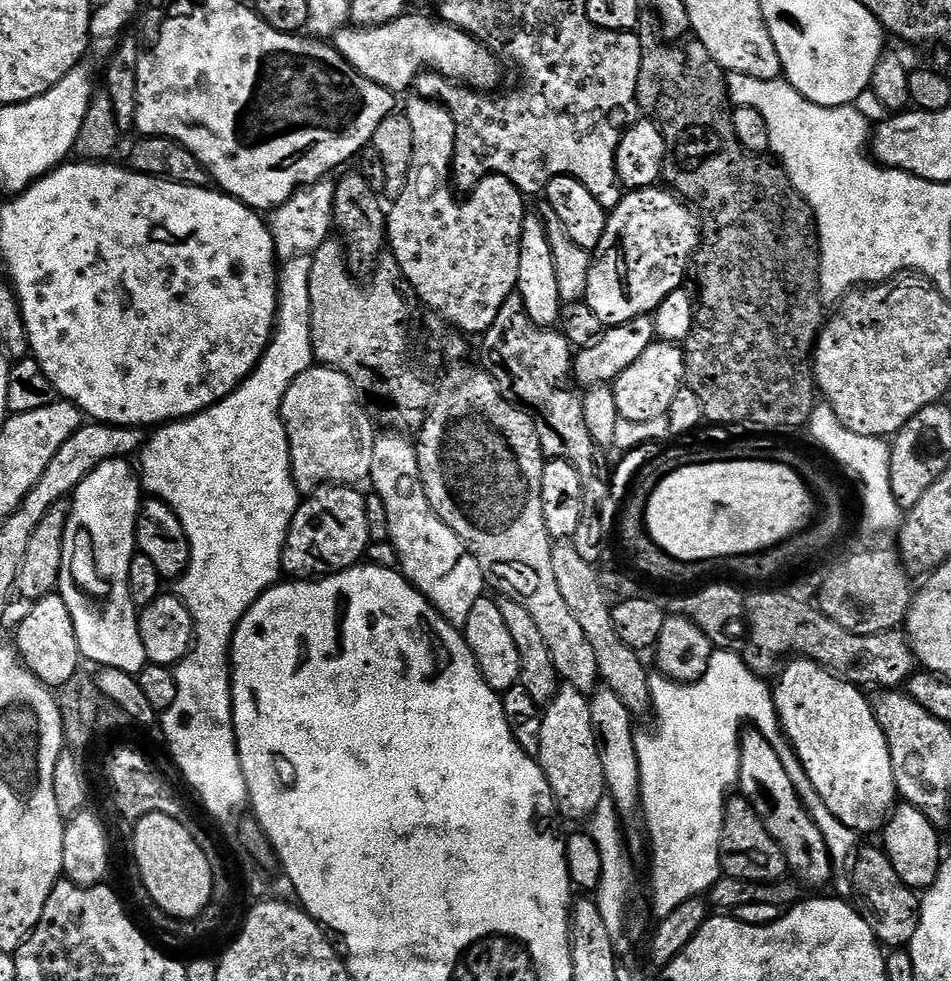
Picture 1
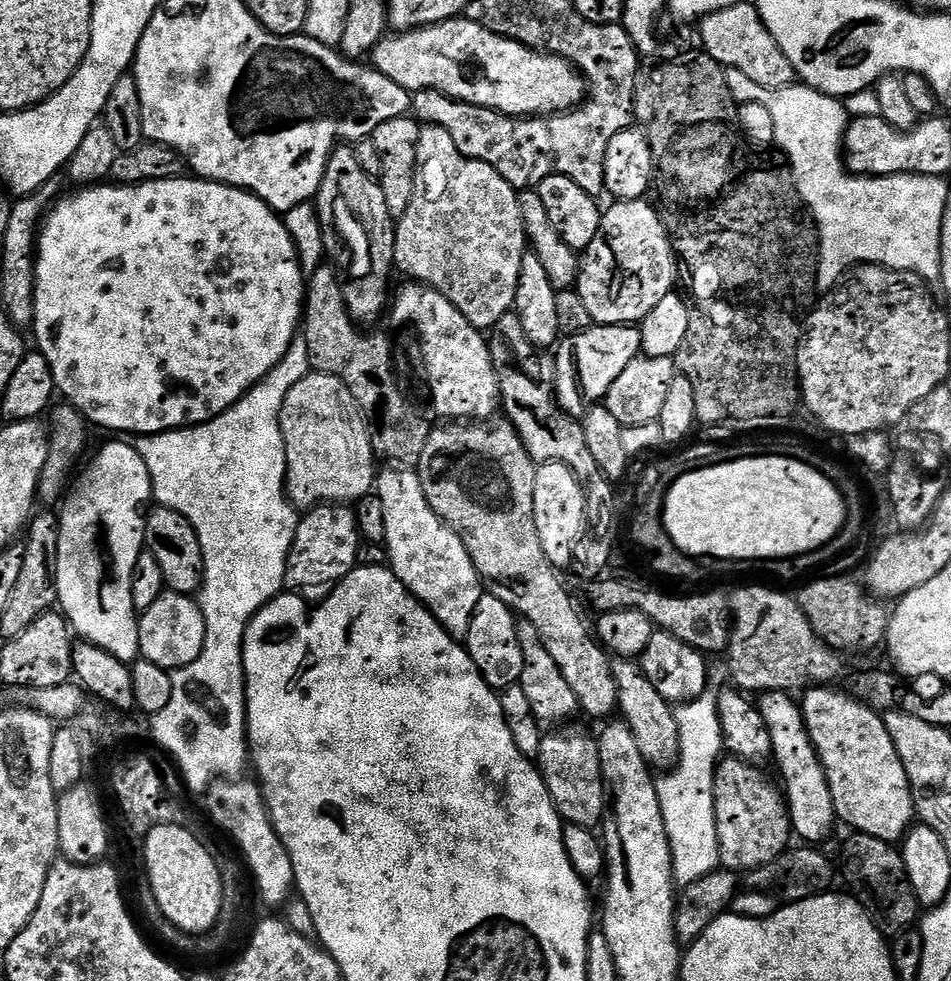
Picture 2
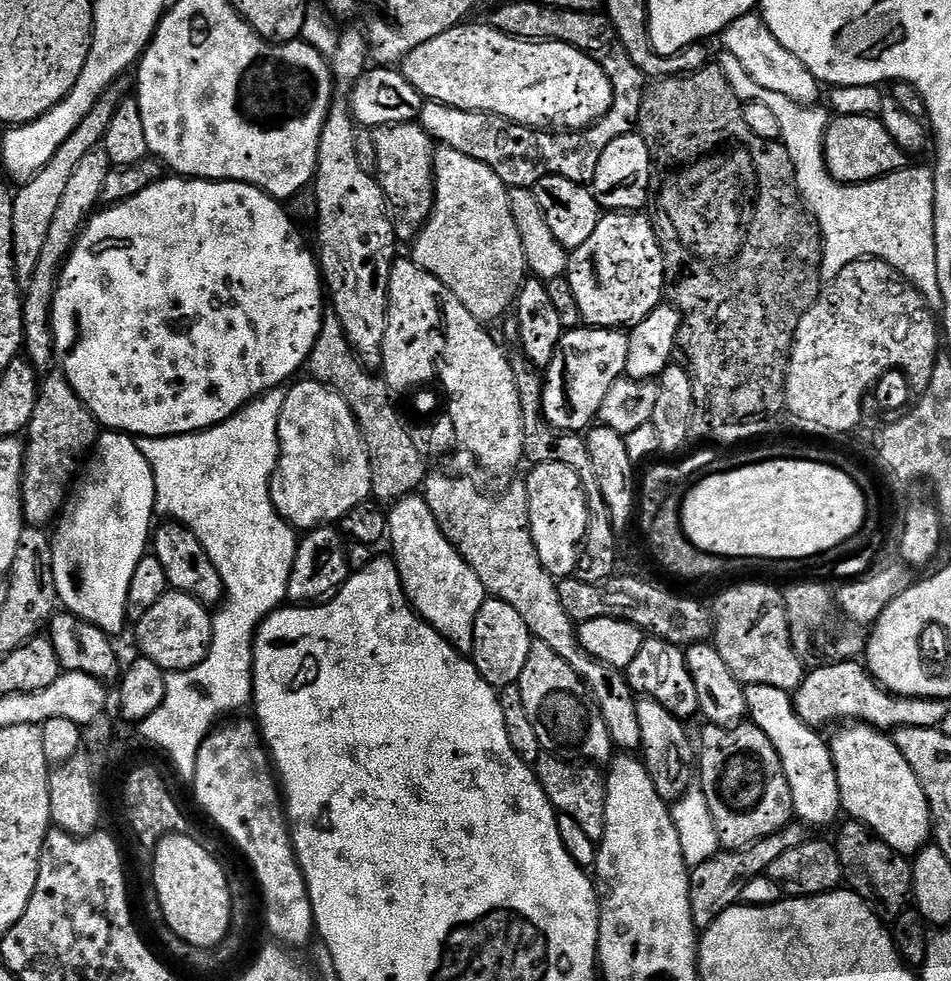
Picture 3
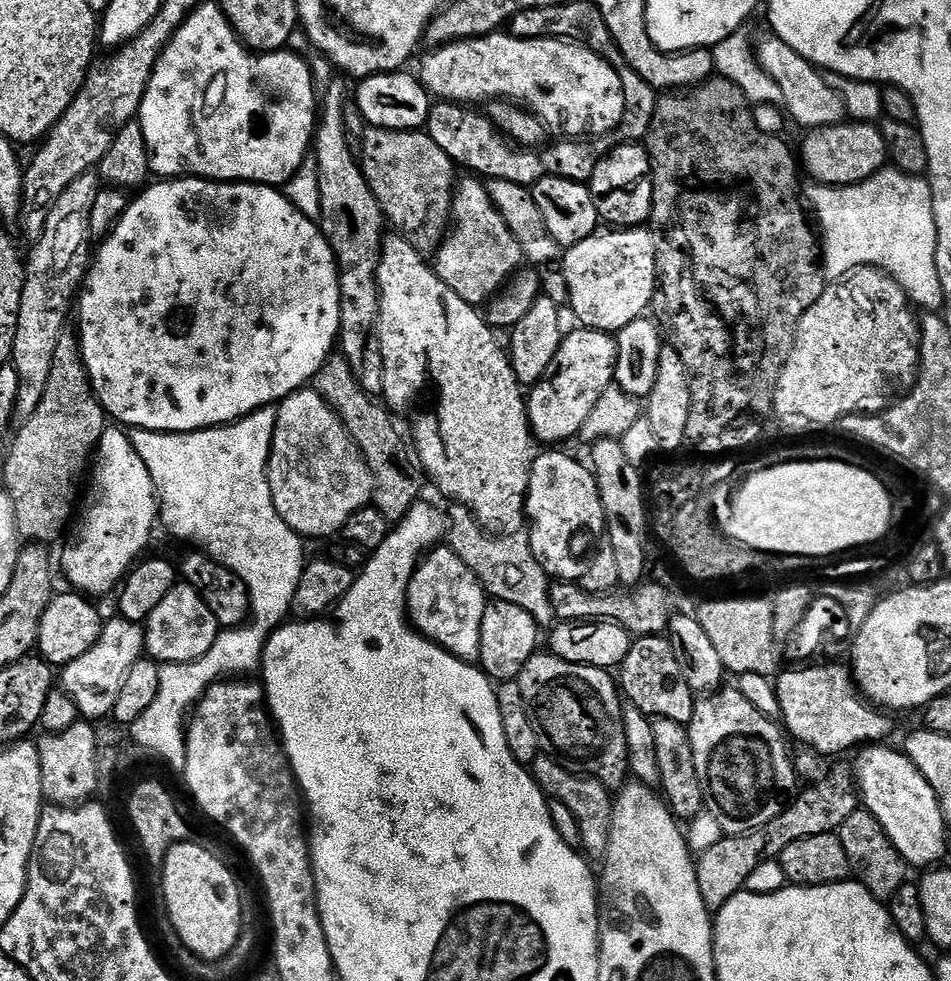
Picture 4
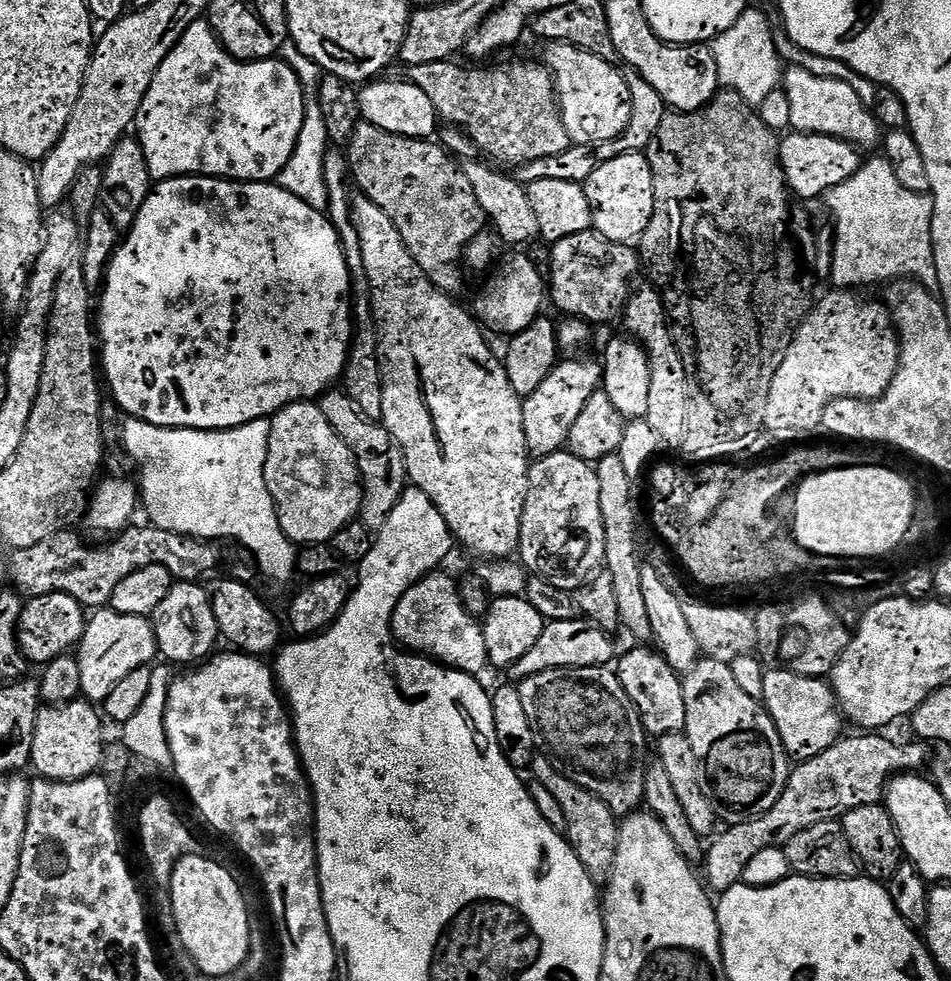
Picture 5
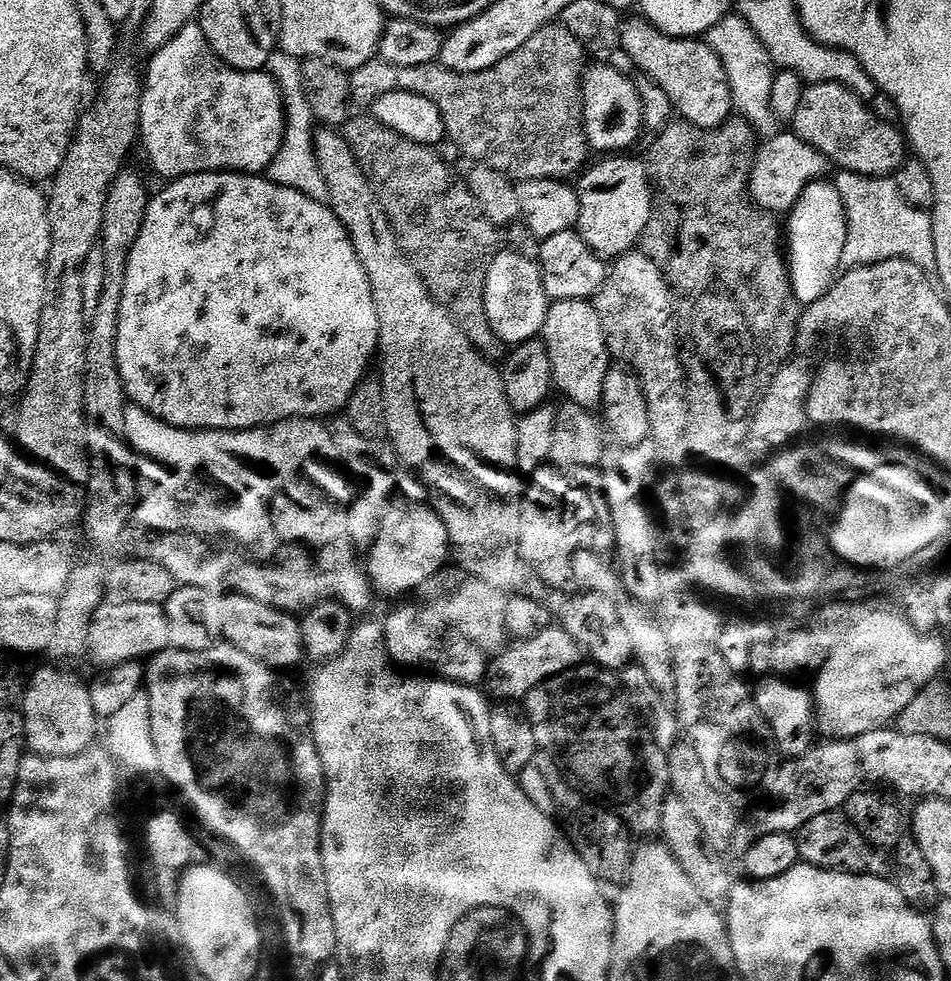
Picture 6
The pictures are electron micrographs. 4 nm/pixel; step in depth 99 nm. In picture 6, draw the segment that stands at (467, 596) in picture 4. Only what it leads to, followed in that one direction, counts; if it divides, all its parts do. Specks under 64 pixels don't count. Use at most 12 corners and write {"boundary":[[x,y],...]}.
{"boundary":[[412,608],[383,617],[393,664],[480,686],[489,657],[469,640],[439,640]]}

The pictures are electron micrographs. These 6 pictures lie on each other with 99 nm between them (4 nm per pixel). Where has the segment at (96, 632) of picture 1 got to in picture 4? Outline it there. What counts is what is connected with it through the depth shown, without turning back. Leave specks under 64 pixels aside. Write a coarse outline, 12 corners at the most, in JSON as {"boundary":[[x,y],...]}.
{"boundary":[[105,427],[58,564],[77,593],[113,591],[158,520],[150,470]]}

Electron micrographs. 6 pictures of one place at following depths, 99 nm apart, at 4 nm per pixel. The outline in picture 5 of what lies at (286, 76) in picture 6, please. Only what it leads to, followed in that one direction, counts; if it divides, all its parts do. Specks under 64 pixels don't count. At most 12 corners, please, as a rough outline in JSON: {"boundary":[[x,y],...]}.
{"boundary":[[290,38],[284,63],[303,86],[304,120],[276,183],[325,213],[330,141],[322,70]]}

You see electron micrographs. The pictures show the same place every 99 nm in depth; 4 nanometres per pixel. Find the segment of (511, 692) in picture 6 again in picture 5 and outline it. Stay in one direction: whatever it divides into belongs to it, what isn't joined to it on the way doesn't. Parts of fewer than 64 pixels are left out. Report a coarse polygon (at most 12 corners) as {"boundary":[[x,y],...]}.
{"boundary":[[587,618],[547,621],[507,669],[519,682],[555,668],[603,668],[617,655]]}

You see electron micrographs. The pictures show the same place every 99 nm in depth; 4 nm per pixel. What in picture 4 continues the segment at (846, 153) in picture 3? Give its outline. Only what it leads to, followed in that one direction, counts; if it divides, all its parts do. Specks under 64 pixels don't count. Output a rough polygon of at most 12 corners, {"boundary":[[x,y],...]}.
{"boundary":[[876,124],[811,129],[798,148],[816,184],[861,184],[883,173]]}

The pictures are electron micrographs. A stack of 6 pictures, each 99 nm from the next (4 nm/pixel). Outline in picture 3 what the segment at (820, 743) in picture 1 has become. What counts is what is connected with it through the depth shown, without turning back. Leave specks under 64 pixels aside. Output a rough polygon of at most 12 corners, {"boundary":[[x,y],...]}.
{"boundary":[[853,723],[830,740],[841,806],[898,854],[932,811],[898,750]]}

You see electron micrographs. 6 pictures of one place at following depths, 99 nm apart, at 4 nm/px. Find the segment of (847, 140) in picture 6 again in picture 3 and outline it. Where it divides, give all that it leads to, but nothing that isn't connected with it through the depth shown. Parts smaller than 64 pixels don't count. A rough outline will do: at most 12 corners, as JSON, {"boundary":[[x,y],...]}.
{"boundary":[[763,15],[730,22],[723,51],[758,86],[815,105],[821,85]]}

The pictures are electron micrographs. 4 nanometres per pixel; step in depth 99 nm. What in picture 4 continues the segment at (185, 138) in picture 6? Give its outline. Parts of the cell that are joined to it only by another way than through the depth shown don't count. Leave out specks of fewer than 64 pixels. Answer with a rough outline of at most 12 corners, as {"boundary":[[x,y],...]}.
{"boundary":[[201,2],[138,119],[160,178],[283,186],[312,65]]}

